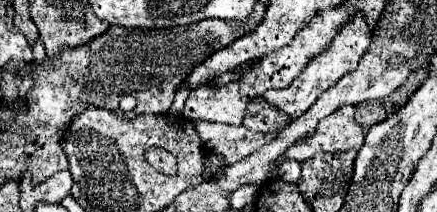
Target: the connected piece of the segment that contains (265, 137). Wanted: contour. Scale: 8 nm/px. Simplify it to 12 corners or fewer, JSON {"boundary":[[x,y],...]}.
{"boundary":[[211,121],[193,125],[227,165],[277,137]]}

